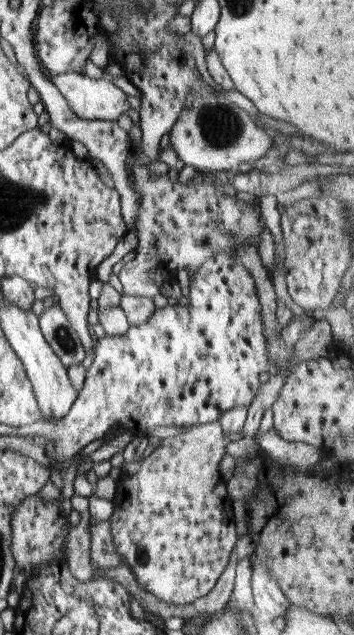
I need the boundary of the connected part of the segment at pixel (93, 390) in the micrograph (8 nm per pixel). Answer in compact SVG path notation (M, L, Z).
M216 253L214 257L209 257L200 267L198 271L189 273L192 280L192 300L179 303L178 306L167 305L163 308L155 309L153 316L142 325L131 326L130 329L121 336L105 336L99 338L94 349L95 358L89 370L86 371L85 385L81 392L78 393L76 401L69 409L67 415L63 419L55 422L47 422L41 419L26 426L22 429L22 433L26 435L35 435L44 437L54 442L55 446L55 461L59 465L63 465L67 459L72 459L77 455L87 444L105 437L107 430L111 427L122 429L138 425L141 422L148 422L151 425L164 425L167 427L188 427L189 425L204 424L219 419L219 416L225 411L229 411L234 407L249 406L253 399L258 395L261 387L259 375L263 371L270 370L269 354L267 353L267 341L264 336L264 325L261 316L261 304L259 304L256 285L251 273L232 255L225 253Z

